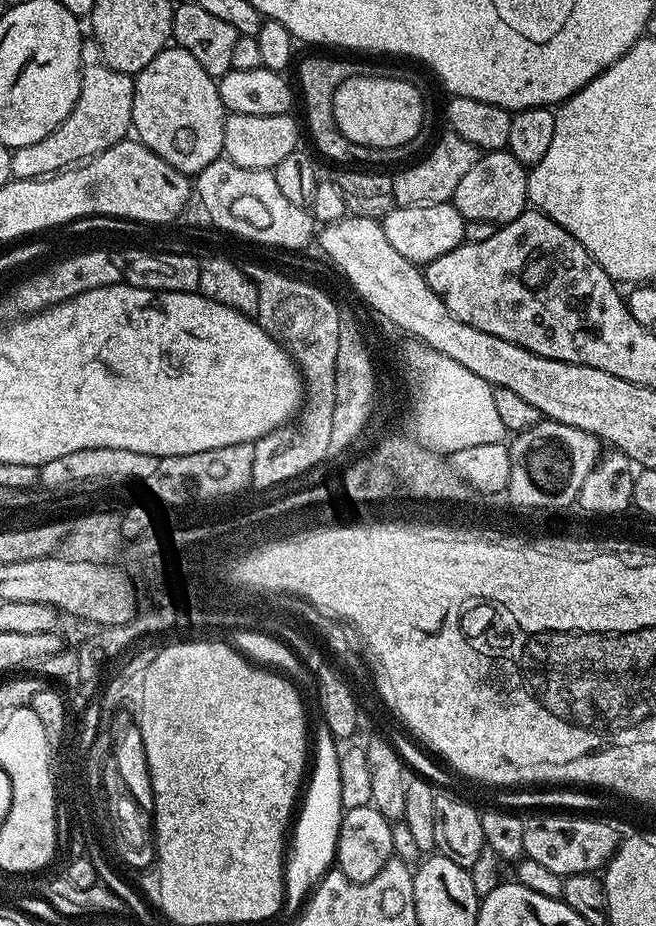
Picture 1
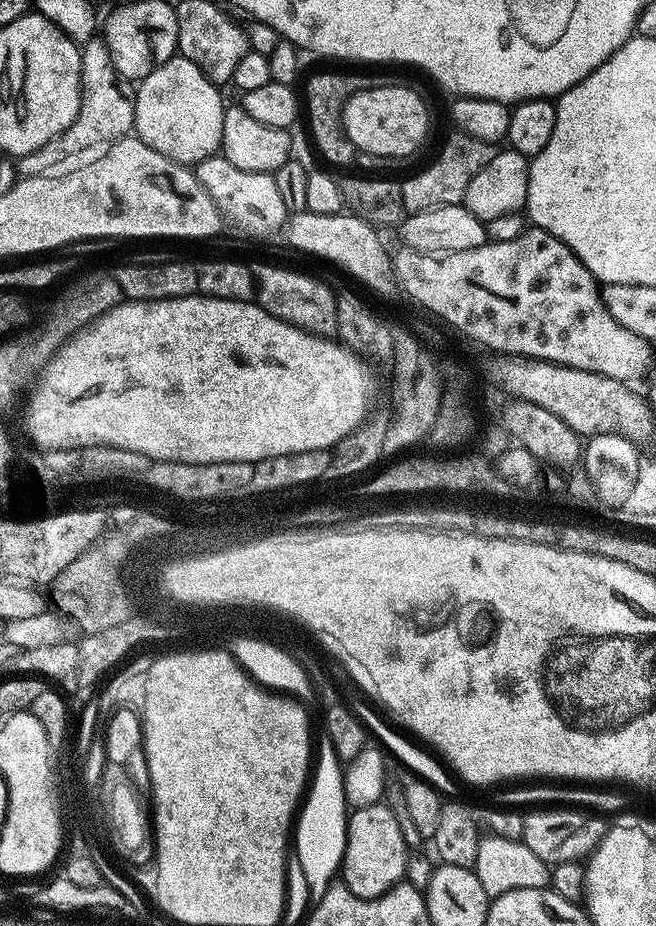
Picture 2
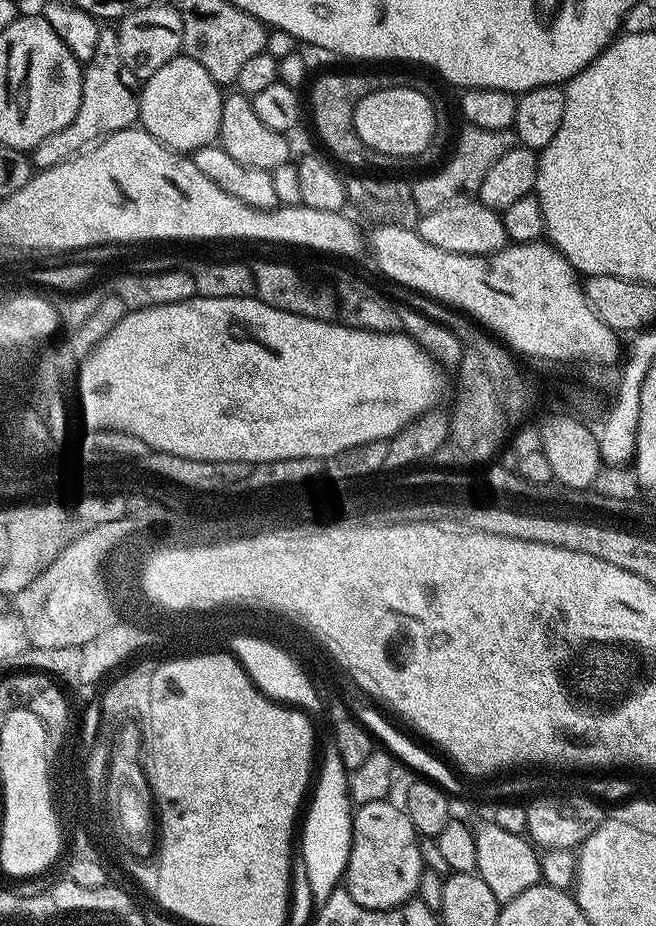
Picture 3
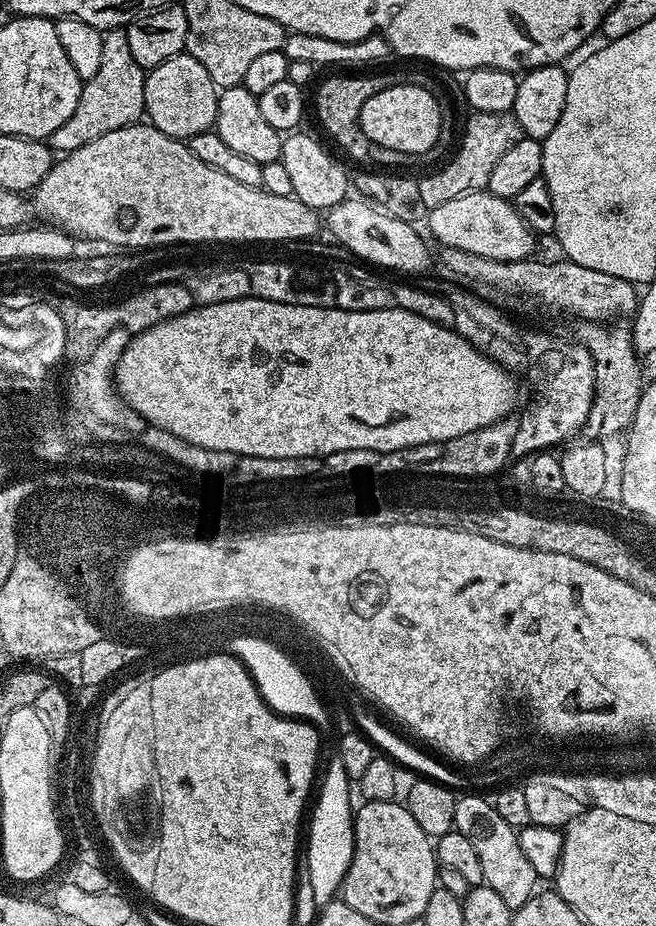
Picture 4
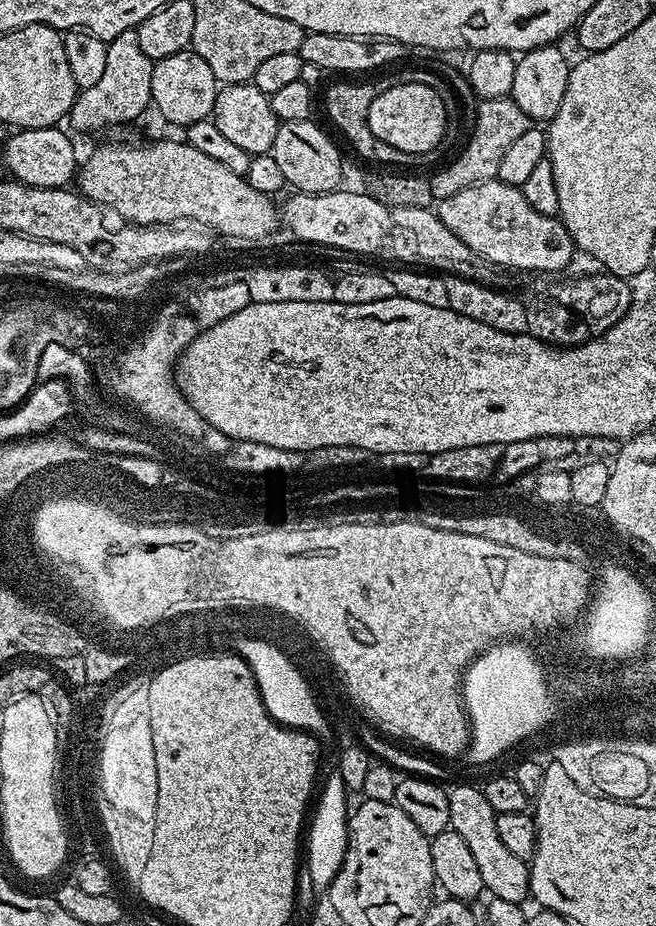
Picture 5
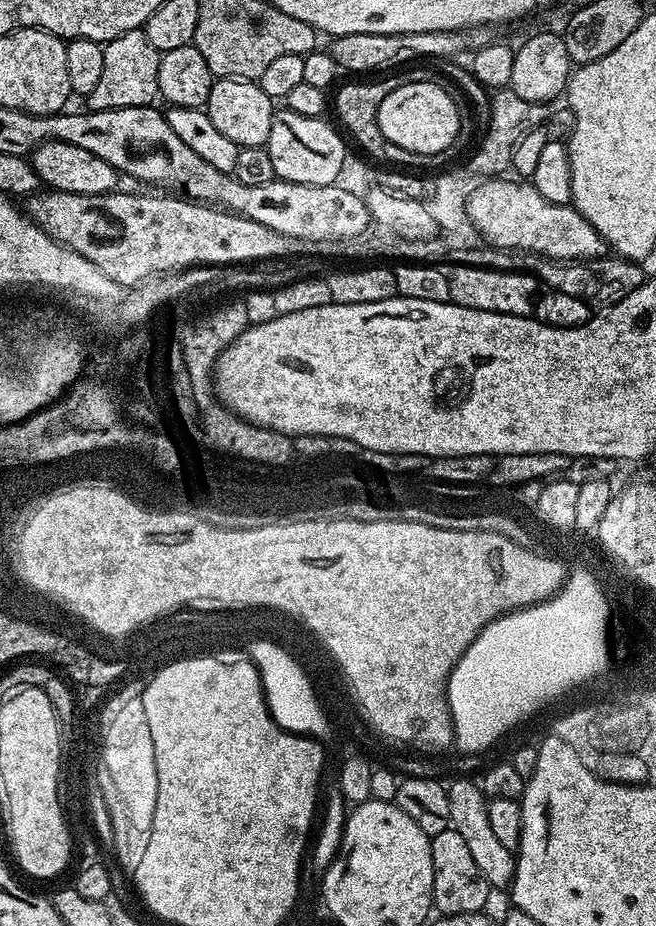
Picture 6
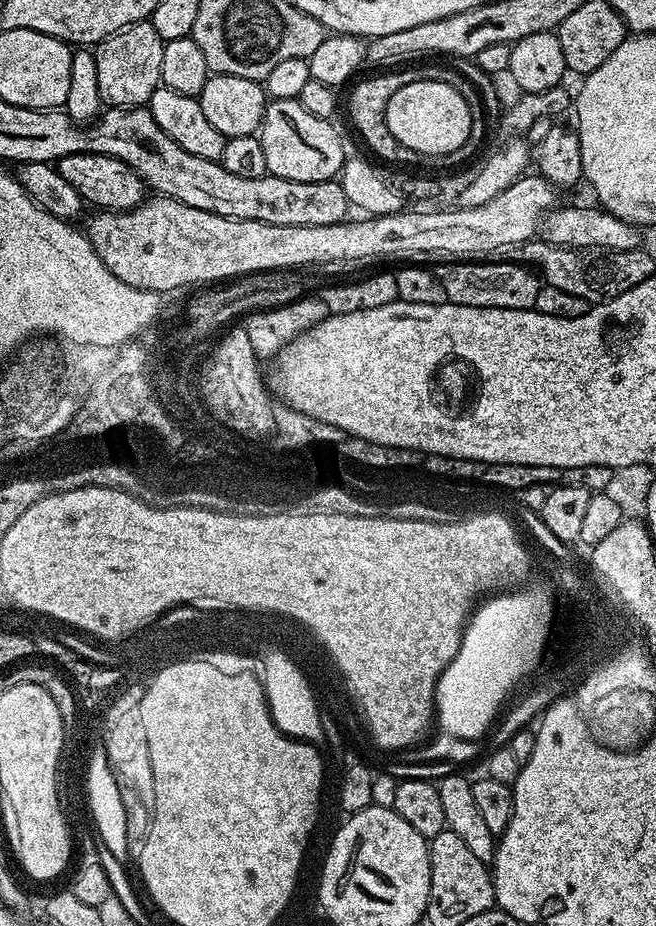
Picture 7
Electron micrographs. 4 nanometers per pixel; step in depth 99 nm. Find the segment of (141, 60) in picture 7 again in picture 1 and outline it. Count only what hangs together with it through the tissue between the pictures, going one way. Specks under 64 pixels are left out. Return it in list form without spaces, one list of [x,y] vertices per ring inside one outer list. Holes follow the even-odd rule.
[[[88,42],[80,50],[80,93],[74,110],[42,142],[12,152],[12,174],[18,180],[38,180],[65,171],[105,152],[125,139],[132,128],[132,103],[136,89],[133,77],[116,72],[104,63],[99,48]]]

